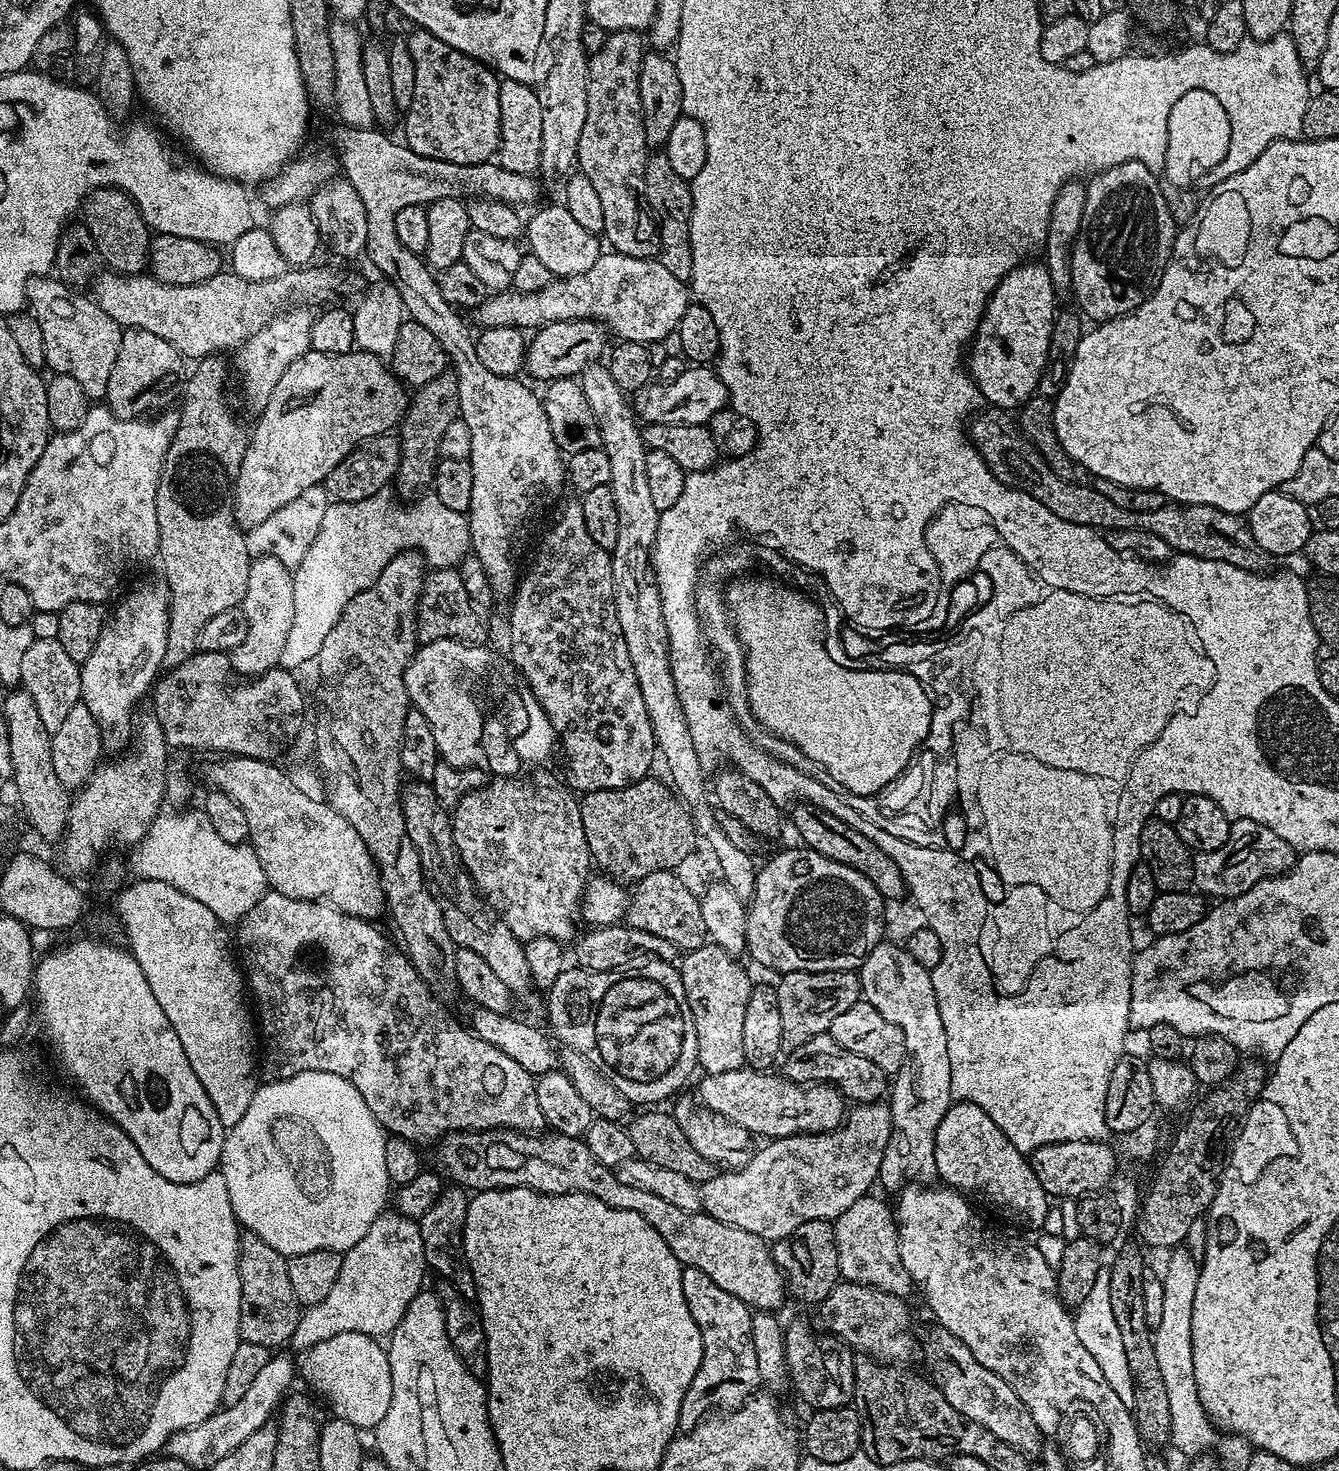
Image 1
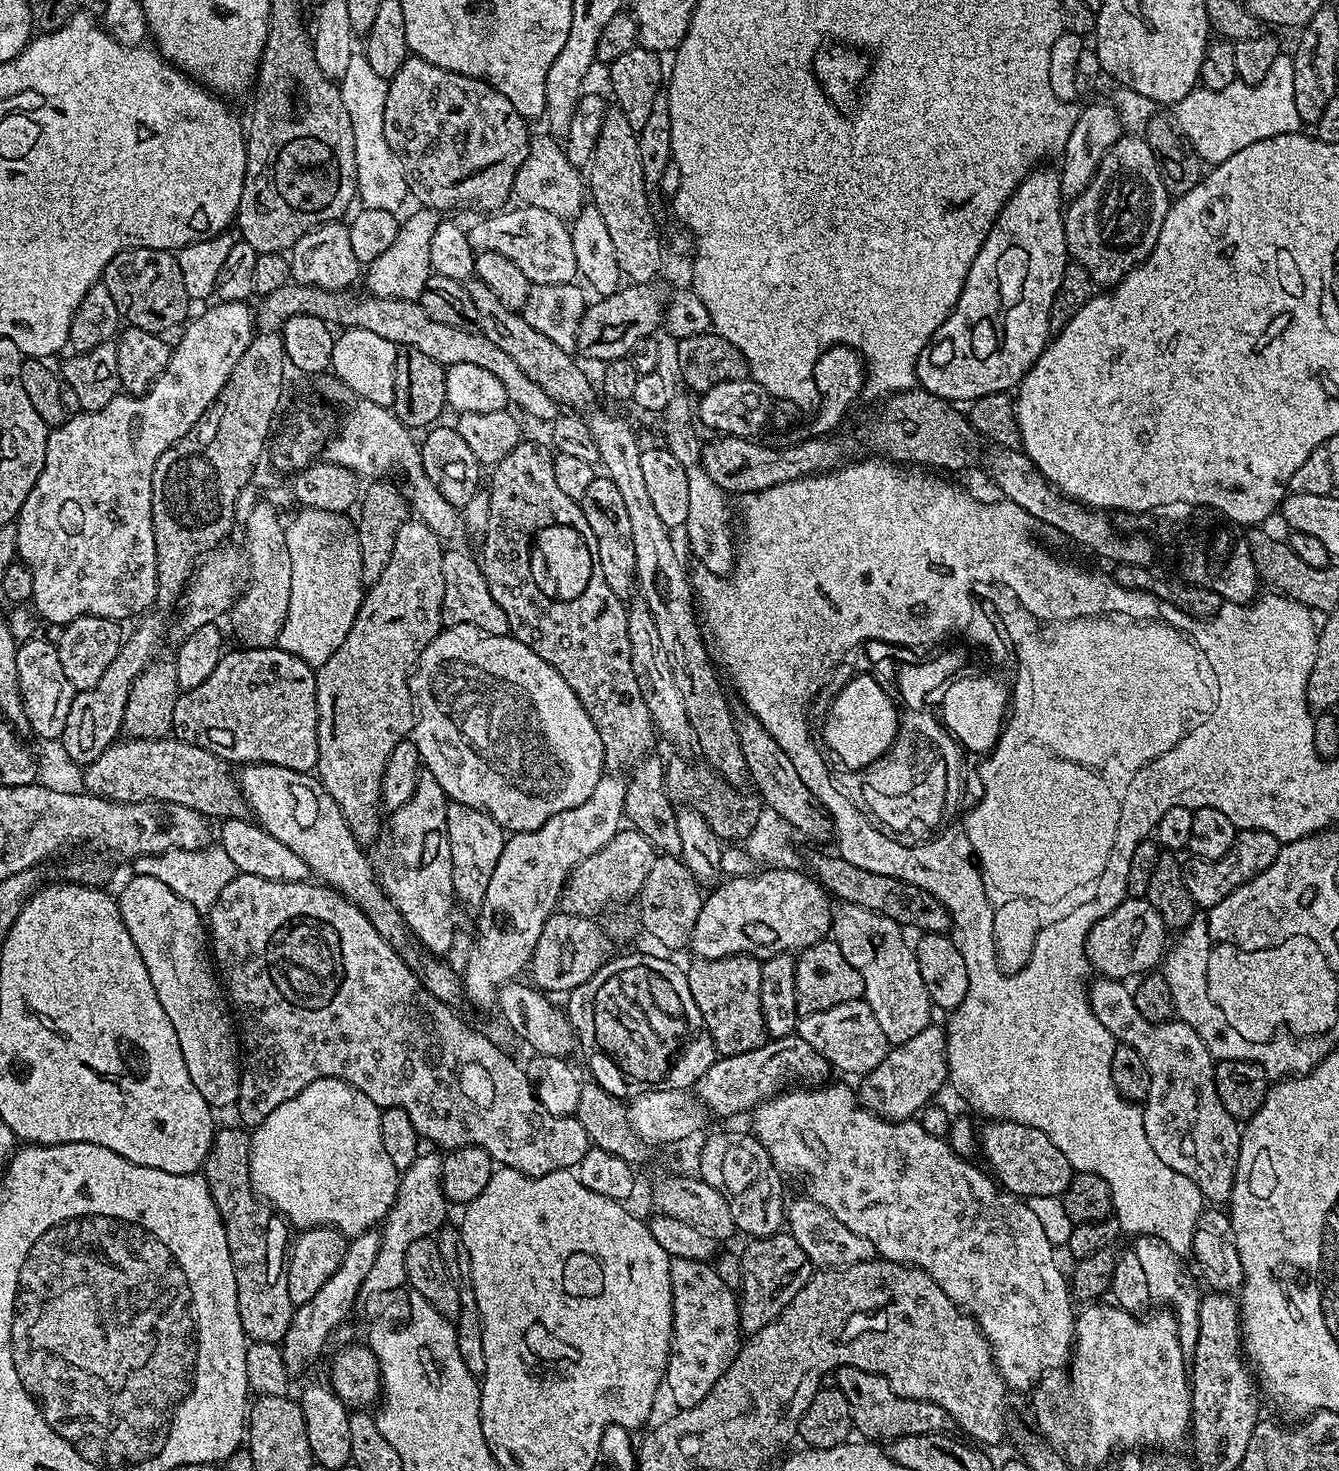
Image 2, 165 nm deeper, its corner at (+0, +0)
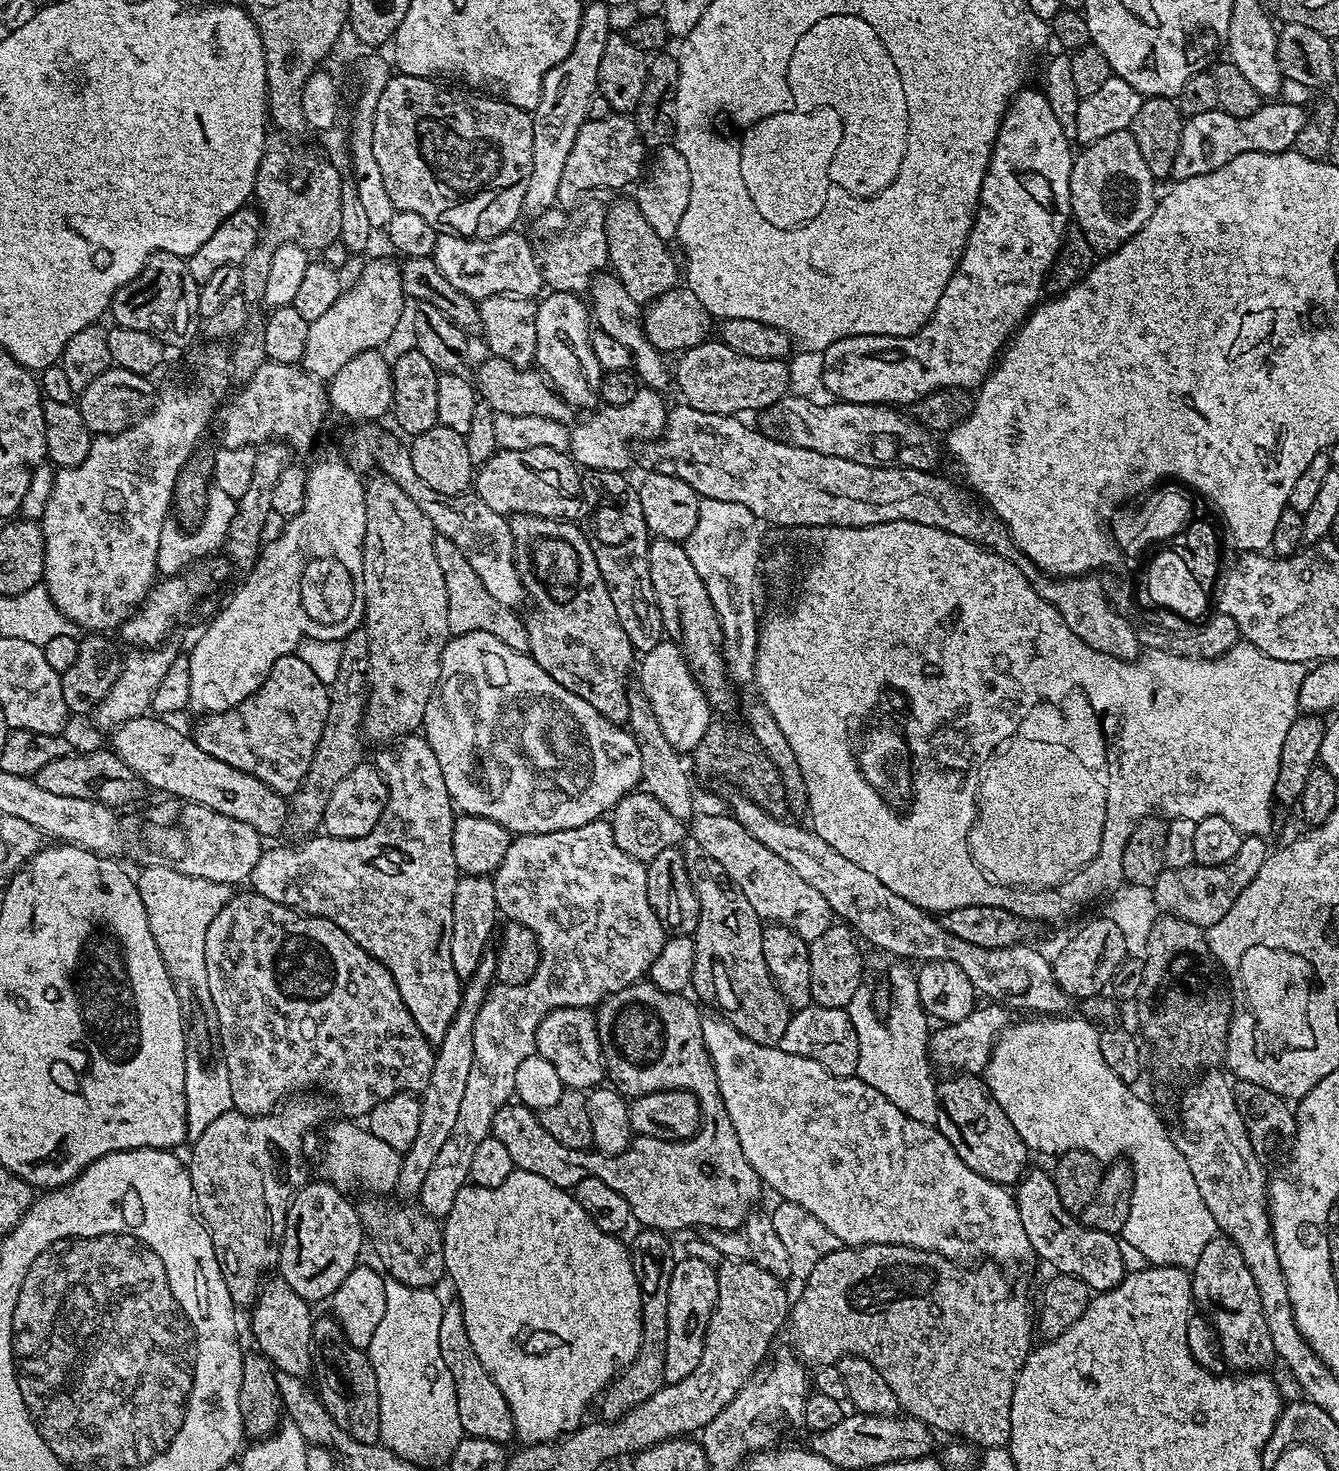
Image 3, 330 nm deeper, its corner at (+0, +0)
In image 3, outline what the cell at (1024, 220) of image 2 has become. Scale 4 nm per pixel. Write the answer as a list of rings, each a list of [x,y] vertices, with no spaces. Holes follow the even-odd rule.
[[[1025,87],[1012,97],[1008,111],[1000,122],[1000,133],[996,136],[996,145],[992,148],[992,157],[988,163],[988,169],[982,182],[980,191],[980,209],[976,213],[976,221],[972,223],[972,229],[968,235],[968,241],[964,252],[960,255],[958,266],[946,282],[946,290],[942,290],[942,298],[938,298],[938,306],[931,318],[912,336],[851,336],[842,338],[838,342],[827,345],[823,351],[822,379],[837,401],[846,404],[886,404],[889,406],[911,406],[917,400],[930,395],[931,392],[940,392],[944,389],[961,390],[960,388],[972,388],[983,384],[984,379],[992,371],[999,355],[1004,351],[1009,340],[1014,335],[1014,330],[1023,324],[1029,312],[1041,303],[1040,291],[1045,291],[1046,277],[1052,271],[1052,263],[1058,254],[1060,244],[1064,240],[1064,233],[1070,227],[1072,220],[1072,207],[1070,206],[1070,170],[1074,159],[1074,148],[1070,143],[1070,137],[1064,133],[1062,122],[1058,122],[1054,110],[1050,110],[1050,102],[1045,98],[1043,91]]]

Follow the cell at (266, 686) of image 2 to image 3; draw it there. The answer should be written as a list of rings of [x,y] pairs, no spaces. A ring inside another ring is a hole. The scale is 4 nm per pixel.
[[[299,654],[274,662],[266,682],[237,708],[205,715],[194,731],[196,745],[210,758],[226,762],[272,788],[279,796],[291,797],[310,770],[318,738],[328,717],[329,685],[322,683]]]

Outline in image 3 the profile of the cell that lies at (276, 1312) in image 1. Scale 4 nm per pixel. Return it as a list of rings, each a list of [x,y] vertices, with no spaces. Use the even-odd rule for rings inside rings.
[[[312,1094],[309,1100],[300,1100],[304,1098],[292,1098],[283,1105],[282,1110],[268,1112],[264,1116],[247,1116],[238,1111],[230,1111],[222,1114],[222,1118],[214,1118],[214,1122],[210,1122],[210,1126],[206,1126],[206,1131],[202,1134],[202,1138],[198,1138],[191,1145],[192,1157],[187,1157],[188,1173],[190,1174],[190,1182],[192,1183],[192,1199],[194,1207],[201,1220],[204,1221],[204,1227],[207,1228],[210,1238],[214,1242],[214,1254],[218,1258],[218,1266],[222,1278],[226,1282],[226,1290],[230,1290],[230,1298],[232,1303],[237,1306],[251,1305],[256,1299],[257,1292],[260,1291],[262,1281],[269,1275],[268,1272],[277,1267],[280,1263],[280,1240],[284,1237],[284,1227],[286,1226],[286,1214],[288,1213],[288,1203],[291,1202],[294,1195],[294,1187],[292,1183],[296,1180],[296,1175],[300,1172],[300,1151],[304,1148],[304,1139],[308,1136],[311,1128],[316,1128],[328,1116],[329,1101],[323,1095]]]

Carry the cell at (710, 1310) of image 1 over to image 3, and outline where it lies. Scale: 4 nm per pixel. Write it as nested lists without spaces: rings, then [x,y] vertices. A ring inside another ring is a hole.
[[[685,1255],[677,1259],[670,1278],[670,1294],[666,1310],[666,1374],[669,1384],[686,1378],[686,1374],[694,1371],[698,1361],[702,1359],[706,1326],[710,1326],[710,1318],[714,1314],[714,1306],[718,1302],[718,1278],[716,1269],[711,1268],[699,1258]]]

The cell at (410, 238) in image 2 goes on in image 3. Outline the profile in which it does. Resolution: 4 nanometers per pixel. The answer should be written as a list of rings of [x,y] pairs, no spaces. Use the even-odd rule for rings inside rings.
[[[372,260],[360,272],[360,277],[353,282],[352,288],[345,287],[340,293],[340,297],[328,309],[326,314],[319,315],[308,325],[308,333],[306,334],[306,350],[304,351],[304,359],[302,367],[304,371],[315,376],[321,382],[331,381],[334,374],[338,374],[338,370],[342,370],[342,366],[346,366],[346,362],[350,358],[354,358],[358,353],[368,352],[371,350],[380,350],[385,346],[384,343],[391,338],[396,332],[396,327],[400,324],[400,319],[404,316],[404,302],[406,303],[406,295],[403,290],[403,282],[400,277],[401,265],[392,260]]]

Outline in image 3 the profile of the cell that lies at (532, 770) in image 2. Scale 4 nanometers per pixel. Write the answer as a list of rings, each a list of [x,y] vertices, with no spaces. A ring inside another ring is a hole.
[[[464,630],[459,634],[461,636],[453,635],[442,650],[440,677],[426,706],[422,735],[434,750],[438,758],[438,766],[442,766],[442,774],[446,778],[446,790],[450,794],[453,805],[463,815],[490,818],[490,822],[498,822],[498,826],[502,826],[507,832],[521,836],[550,834],[558,830],[574,830],[578,826],[593,824],[605,814],[611,813],[623,796],[637,791],[641,783],[642,754],[631,731],[625,730],[621,725],[611,724],[606,717],[598,714],[598,710],[594,710],[594,706],[590,706],[590,702],[578,698],[578,694],[554,682],[554,678],[550,678],[550,674],[546,674],[546,670],[542,670],[542,666],[538,666],[538,662],[534,662],[527,651],[519,652],[518,649],[511,648],[506,641],[499,640],[496,632]]]

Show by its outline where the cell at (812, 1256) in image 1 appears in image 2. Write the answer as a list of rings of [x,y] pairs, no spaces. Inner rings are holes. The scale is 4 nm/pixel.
[[[781,1230],[774,1236],[753,1239],[749,1244],[749,1248],[740,1256],[740,1330],[744,1334],[762,1330],[762,1326],[782,1314],[782,1310],[794,1302],[794,1294],[798,1294],[798,1290],[808,1284],[814,1271],[814,1266],[806,1258],[806,1250],[802,1250],[802,1246],[798,1246],[798,1242],[794,1242],[787,1231]]]

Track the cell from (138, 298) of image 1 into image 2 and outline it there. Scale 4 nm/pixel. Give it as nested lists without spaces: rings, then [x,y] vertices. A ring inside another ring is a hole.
[[[289,282],[284,287],[272,291],[264,298],[263,304],[257,309],[257,327],[261,331],[275,332],[283,329],[285,322],[296,317],[298,313],[310,313],[318,318],[322,318],[329,325],[345,328],[361,328],[362,330],[374,330],[374,334],[382,334],[390,342],[398,346],[411,346],[422,350],[422,354],[434,358],[434,362],[449,366],[454,363],[474,363],[482,366],[485,370],[490,370],[502,386],[508,391],[509,401],[515,403],[528,416],[533,416],[536,420],[551,422],[558,415],[558,405],[556,401],[524,374],[510,358],[510,354],[504,353],[498,346],[494,346],[483,333],[471,328],[459,328],[458,326],[446,326],[446,322],[434,322],[430,314],[426,314],[424,307],[415,300],[399,300],[398,298],[386,298],[385,296],[355,296],[355,291],[332,291],[319,288],[317,286],[302,285]]]

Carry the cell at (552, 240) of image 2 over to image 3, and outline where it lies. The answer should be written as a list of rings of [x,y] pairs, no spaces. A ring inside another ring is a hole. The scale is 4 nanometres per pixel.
[[[519,231],[503,232],[494,238],[485,240],[473,240],[467,236],[454,236],[451,234],[437,235],[436,245],[431,258],[436,261],[436,267],[445,276],[446,281],[460,290],[475,302],[485,300],[498,294],[509,296],[535,297],[539,288],[545,287],[544,273],[540,270],[540,261],[536,258],[536,252],[532,249],[532,241],[527,235],[519,236]]]

